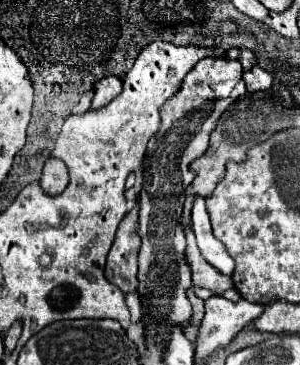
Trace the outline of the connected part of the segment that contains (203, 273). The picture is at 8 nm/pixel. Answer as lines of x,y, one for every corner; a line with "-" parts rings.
185,227
185,237
187,237
185,259
187,259
189,267
191,267
193,285
195,287
205,287
205,289
209,289
213,293
223,293
234,287
231,277
225,277
225,275
217,273
205,259
201,259
199,249
195,245
195,235
193,235
191,227

